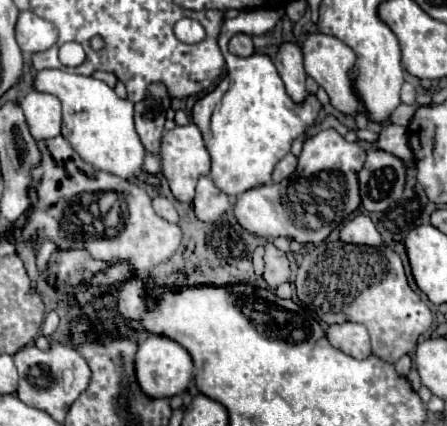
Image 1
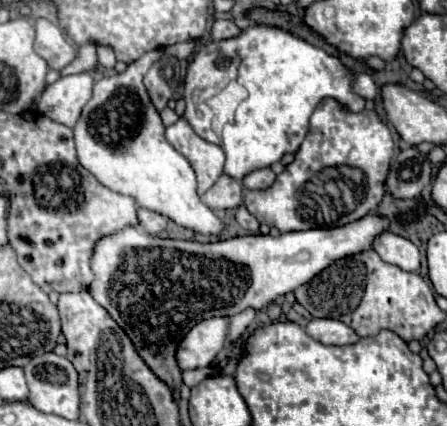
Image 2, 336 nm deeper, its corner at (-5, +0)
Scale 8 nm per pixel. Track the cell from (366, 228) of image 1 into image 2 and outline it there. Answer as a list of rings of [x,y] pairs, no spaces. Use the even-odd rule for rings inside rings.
[[[384,232],[374,240],[374,250],[378,252],[378,256],[384,262],[396,264],[406,272],[418,272],[420,270],[420,252],[416,248],[416,244],[412,244],[410,240],[392,234],[392,232]]]

